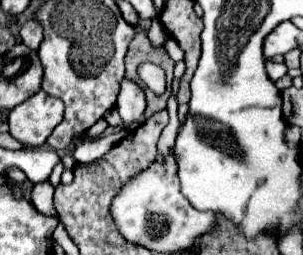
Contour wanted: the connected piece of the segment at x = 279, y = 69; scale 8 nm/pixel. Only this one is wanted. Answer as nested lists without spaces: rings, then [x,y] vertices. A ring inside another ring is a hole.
[[[267,61],[265,67],[267,67],[267,75],[269,75],[271,81],[277,81],[277,79],[281,79],[287,73],[287,67],[283,63],[271,63],[271,61]]]

